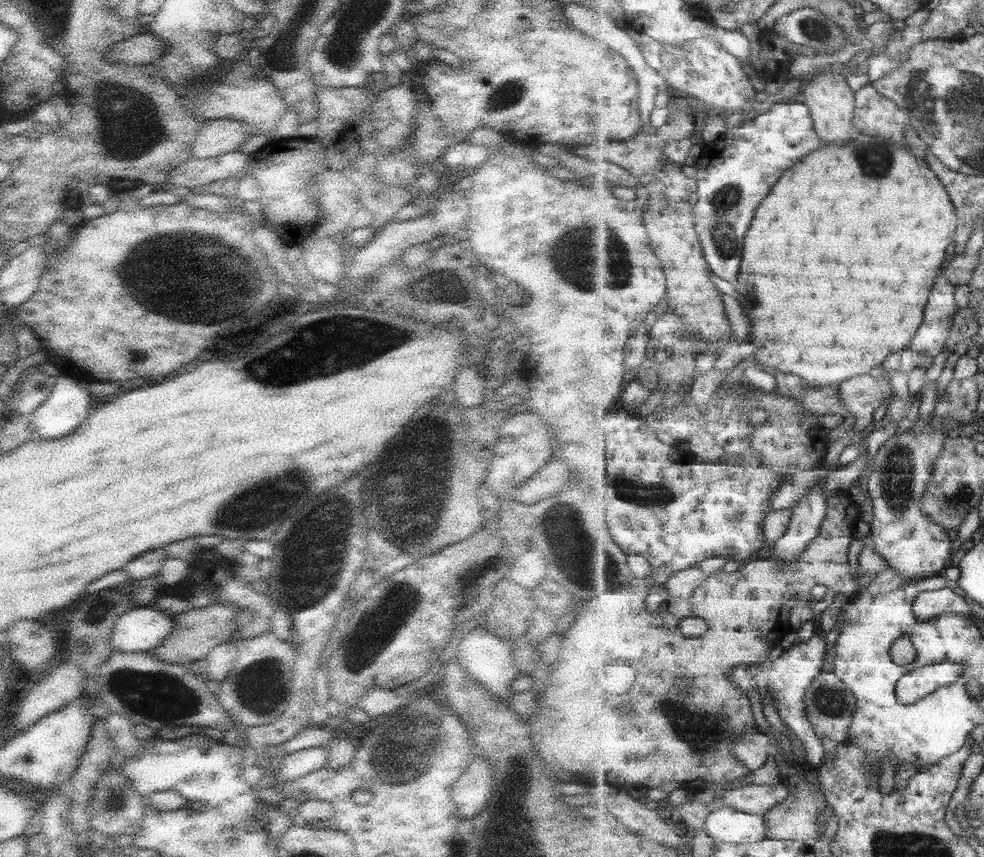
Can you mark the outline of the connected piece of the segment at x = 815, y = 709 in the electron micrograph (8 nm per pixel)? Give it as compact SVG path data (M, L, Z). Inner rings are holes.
M836 672L822 673L814 680L808 695L806 695L808 716L812 718L812 724L821 740L829 738L839 744L846 744L850 738L850 729L854 726L854 715L858 711L858 700L850 688L846 688L844 680Z

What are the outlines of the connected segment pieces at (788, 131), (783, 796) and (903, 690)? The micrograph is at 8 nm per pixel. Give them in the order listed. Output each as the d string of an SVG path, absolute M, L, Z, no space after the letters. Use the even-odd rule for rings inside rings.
M782 101L756 113L750 120L730 132L720 140L720 144L709 146L697 166L698 202L694 205L696 224L705 258L719 278L734 282L740 276L742 256L744 255L744 236L748 234L756 219L756 210L772 194L772 188L780 182L784 172L800 164L808 154L822 148L823 138L815 128L815 120L809 105L794 101Z
M784 782L776 785L746 784L728 790L723 796L722 803L724 807L764 817L772 808L787 802L790 798L790 788Z
M948 660L917 668L898 680L898 698L902 704L914 704L935 690L958 682L958 679L962 679L964 671L966 671L964 664Z

